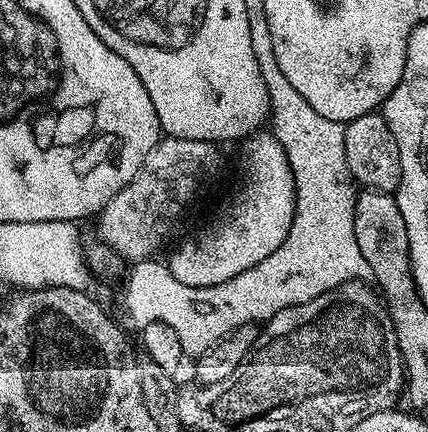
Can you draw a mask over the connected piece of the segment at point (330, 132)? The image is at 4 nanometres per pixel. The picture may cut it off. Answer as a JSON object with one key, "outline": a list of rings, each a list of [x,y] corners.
{"outline":[[[269,62],[269,70],[265,70],[262,74],[263,84],[267,84],[267,96],[269,97],[269,116],[268,121],[273,122],[271,133],[273,137],[279,140],[279,144],[285,149],[287,160],[291,164],[293,179],[295,180],[295,192],[297,199],[295,200],[295,216],[291,220],[291,232],[287,232],[287,240],[283,240],[283,244],[279,244],[279,248],[275,248],[275,252],[271,252],[271,256],[266,256],[264,260],[259,260],[259,264],[255,264],[255,268],[247,268],[247,272],[239,272],[239,276],[231,276],[231,280],[223,280],[223,284],[215,284],[211,288],[191,288],[179,284],[179,280],[175,280],[175,276],[171,276],[168,265],[164,261],[158,260],[142,260],[132,263],[133,271],[124,279],[125,282],[125,314],[129,317],[129,322],[134,328],[140,328],[151,324],[152,322],[162,322],[163,324],[171,324],[171,328],[175,328],[175,332],[179,336],[179,344],[181,345],[182,355],[200,356],[207,353],[221,338],[225,338],[233,330],[241,325],[249,323],[265,324],[269,319],[273,318],[283,308],[288,306],[298,306],[307,300],[315,300],[315,296],[323,296],[323,292],[335,289],[340,286],[343,280],[361,280],[369,274],[369,265],[367,260],[363,260],[363,252],[359,252],[359,240],[355,240],[355,204],[357,203],[358,187],[355,185],[353,178],[349,174],[347,168],[347,148],[345,147],[345,123],[336,122],[335,120],[327,120],[327,116],[315,112],[315,108],[311,108],[311,104],[307,104],[307,100],[303,100],[301,93],[292,86],[291,80],[287,80],[283,68],[279,66],[271,66]]]}

